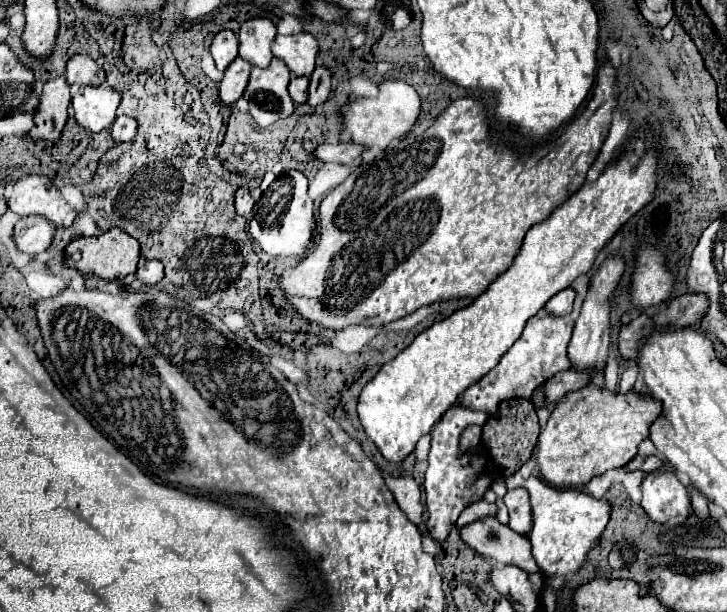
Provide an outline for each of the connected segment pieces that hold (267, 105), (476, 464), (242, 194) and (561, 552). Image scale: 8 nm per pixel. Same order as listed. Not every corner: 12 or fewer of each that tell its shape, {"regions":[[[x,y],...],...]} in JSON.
{"regions":[[[280,58],[252,66],[244,98],[266,128],[294,112]],[[458,402],[432,430],[426,470],[428,534],[446,542],[462,510],[500,472],[460,450],[488,414]],[[248,188],[236,192],[236,212],[248,216],[252,200]],[[520,472],[532,554],[556,594],[604,532],[612,506]]]}

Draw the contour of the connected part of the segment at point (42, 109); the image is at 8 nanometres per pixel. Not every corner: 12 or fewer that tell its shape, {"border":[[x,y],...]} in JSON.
{"border":[[66,76],[44,84],[34,112],[34,140],[58,140],[68,120]]}

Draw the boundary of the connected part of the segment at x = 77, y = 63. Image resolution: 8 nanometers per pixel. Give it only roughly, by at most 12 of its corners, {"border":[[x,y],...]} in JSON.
{"border":[[86,54],[72,56],[66,72],[70,84],[104,84],[102,64]]}

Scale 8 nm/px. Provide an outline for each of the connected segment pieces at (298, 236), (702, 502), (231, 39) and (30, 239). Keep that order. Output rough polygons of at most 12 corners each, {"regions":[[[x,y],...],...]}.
{"regions":[[[266,172],[250,236],[270,258],[304,256],[308,178]],[[690,486],[690,502],[700,520],[708,518],[708,502],[694,486]],[[232,30],[214,36],[210,52],[224,72],[238,56],[238,38]],[[38,216],[14,226],[16,248],[30,256],[50,246],[54,226]]]}

